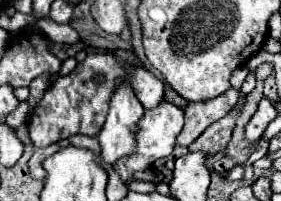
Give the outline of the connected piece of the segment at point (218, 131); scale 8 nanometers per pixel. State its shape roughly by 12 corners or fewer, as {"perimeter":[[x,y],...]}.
{"perimeter":[[246,100],[218,119],[188,147],[212,155],[224,149]]}

